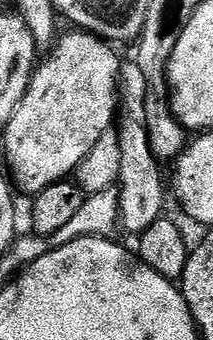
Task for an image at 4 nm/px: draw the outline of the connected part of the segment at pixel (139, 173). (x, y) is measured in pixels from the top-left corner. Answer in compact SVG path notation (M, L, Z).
M128 121L118 129L120 138L118 148L122 155L118 192L120 195L120 229L123 232L139 235L150 227L159 217L165 216L164 185L166 189L166 173L162 170L162 163L154 155L152 144L148 138L148 130L143 124Z

